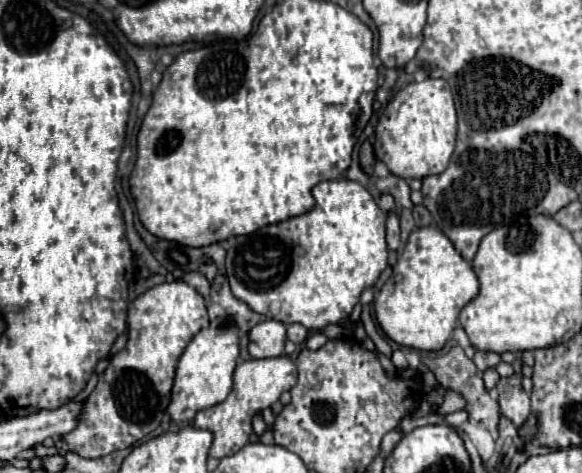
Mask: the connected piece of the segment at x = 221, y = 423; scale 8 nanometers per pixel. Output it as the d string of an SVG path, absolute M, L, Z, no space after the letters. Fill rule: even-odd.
M287 355L273 357L273 359L253 359L237 365L235 375L233 375L233 389L229 397L223 403L213 405L211 409L201 409L197 417L193 419L193 425L199 429L209 429L213 431L213 445L209 455L211 457L227 457L239 451L247 441L253 431L253 415L271 407L275 401L279 401L283 391L291 391L291 387L297 383L297 367L295 361L289 359Z

